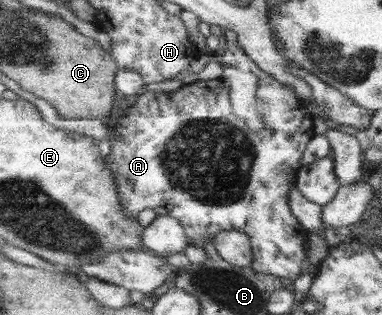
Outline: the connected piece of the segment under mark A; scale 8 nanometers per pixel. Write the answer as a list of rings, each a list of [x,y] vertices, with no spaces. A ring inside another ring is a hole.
[[[226,29],[222,33],[226,37],[226,48],[218,60],[224,70],[232,66],[242,72],[252,72],[258,78],[256,116],[262,122],[262,132],[250,130],[247,121],[232,110],[230,85],[224,76],[216,80],[195,80],[172,92],[148,91],[138,96],[132,114],[122,118],[120,126],[116,127],[117,138],[112,140],[112,152],[104,156],[104,161],[112,167],[112,173],[116,173],[123,208],[130,218],[146,208],[152,208],[157,215],[170,215],[184,227],[188,244],[199,247],[206,244],[206,239],[216,238],[220,231],[245,232],[252,243],[252,270],[295,279],[310,266],[309,232],[292,214],[290,190],[297,184],[304,150],[316,134],[314,116],[290,86],[264,72],[244,53],[234,31]]]

